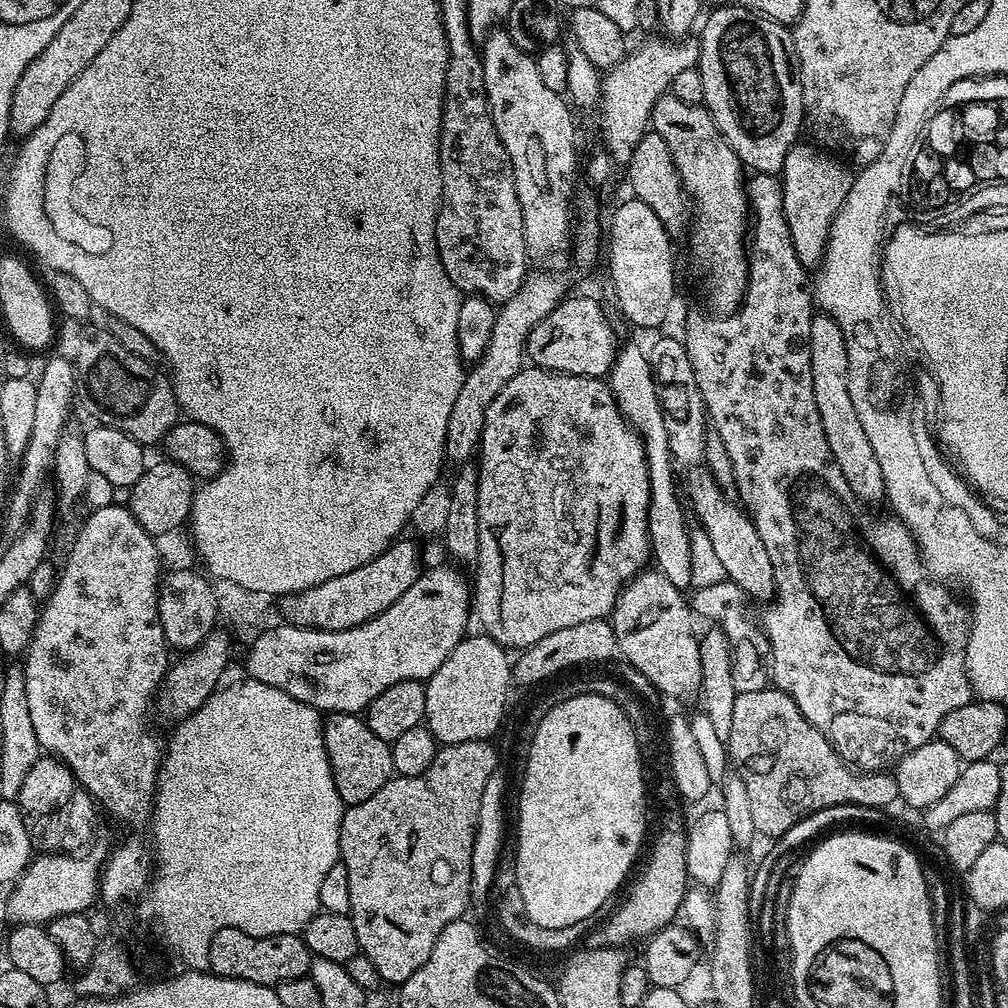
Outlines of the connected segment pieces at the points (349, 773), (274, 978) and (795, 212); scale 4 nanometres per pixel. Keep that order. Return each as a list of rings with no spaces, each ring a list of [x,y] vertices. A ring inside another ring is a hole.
[[[350,712],[331,713],[324,720],[324,745],[334,774],[334,786],[345,805],[366,802],[370,794],[378,794],[378,790],[382,790],[382,786],[386,786],[386,782],[394,775],[391,743],[378,738],[378,734],[370,730],[367,719],[359,715]]]
[[[223,928],[214,934],[210,942],[208,968],[215,976],[275,986],[308,975],[308,967],[311,966],[313,959],[312,951],[306,946],[303,935],[255,936],[237,928]]]
[[[797,142],[790,154],[786,154],[782,173],[782,202],[798,258],[806,266],[816,266],[823,259],[824,249],[828,246],[828,231],[842,202],[846,202],[846,194],[850,194],[854,176],[847,163],[821,150],[815,143],[804,143]]]

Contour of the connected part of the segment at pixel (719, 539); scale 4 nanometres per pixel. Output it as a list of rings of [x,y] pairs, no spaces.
[[[707,467],[692,468],[688,472],[688,494],[696,516],[700,519],[699,527],[710,538],[710,546],[714,554],[718,554],[718,562],[722,562],[724,575],[729,581],[736,583],[743,591],[745,597],[768,602],[776,595],[776,583],[774,582],[774,566],[770,566],[770,554],[766,554],[766,546],[762,546],[762,538],[758,538],[758,530],[754,526],[752,517],[748,515],[738,504],[737,506],[724,497],[725,489],[719,480],[708,471]]]

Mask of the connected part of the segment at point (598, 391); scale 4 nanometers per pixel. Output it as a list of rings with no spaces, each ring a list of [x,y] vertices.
[[[525,366],[520,369],[518,375],[510,378],[510,382],[506,382],[506,386],[502,386],[502,394],[498,394],[498,398],[494,398],[494,402],[490,402],[490,410],[484,412],[484,429],[480,435],[480,443],[478,445],[478,546],[480,554],[475,561],[476,580],[474,576],[474,616],[480,619],[480,624],[486,635],[491,640],[497,640],[498,643],[504,645],[505,649],[523,650],[536,644],[542,638],[546,638],[546,634],[554,634],[554,630],[566,630],[566,626],[578,626],[578,622],[590,622],[591,620],[603,620],[611,617],[612,610],[616,604],[616,600],[620,596],[620,592],[627,586],[629,580],[634,579],[640,572],[647,569],[650,564],[652,555],[652,543],[648,537],[648,507],[650,506],[650,478],[648,477],[648,463],[646,462],[646,450],[644,449],[644,439],[636,432],[636,429],[628,423],[626,417],[620,412],[620,408],[616,405],[616,399],[612,393],[611,387],[603,379],[594,376],[571,376],[565,372],[553,372],[546,368],[538,368],[535,366]]]

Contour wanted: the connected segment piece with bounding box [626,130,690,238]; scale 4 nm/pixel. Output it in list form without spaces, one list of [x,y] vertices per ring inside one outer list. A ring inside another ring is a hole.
[[[651,130],[645,131],[644,137],[636,143],[632,157],[626,161],[628,168],[628,184],[632,187],[631,195],[635,199],[646,202],[654,214],[668,228],[668,235],[673,238],[683,237],[690,224],[690,201],[682,186],[682,178],[674,166],[674,158],[670,154],[670,146],[662,142],[662,134]]]

